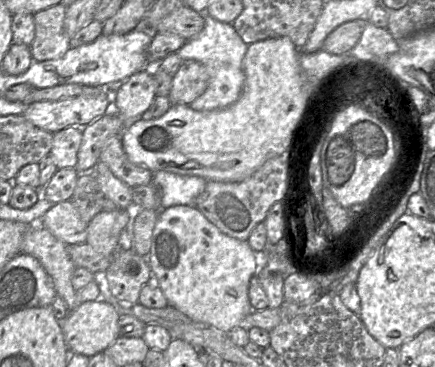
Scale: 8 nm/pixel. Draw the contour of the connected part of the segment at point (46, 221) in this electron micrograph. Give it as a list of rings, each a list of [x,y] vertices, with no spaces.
[[[69,200],[54,204],[41,218],[39,225],[46,228],[57,239],[67,245],[86,243],[88,224],[81,219],[79,213]]]

